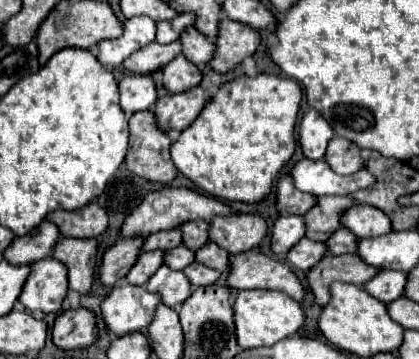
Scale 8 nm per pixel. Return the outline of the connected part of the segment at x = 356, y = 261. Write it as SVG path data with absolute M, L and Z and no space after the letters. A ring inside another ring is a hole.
M341 254L341 256L325 256L309 274L309 288L315 294L317 304L325 306L329 302L329 292L333 282L349 282L349 284L365 284L379 268L361 262L357 254Z

